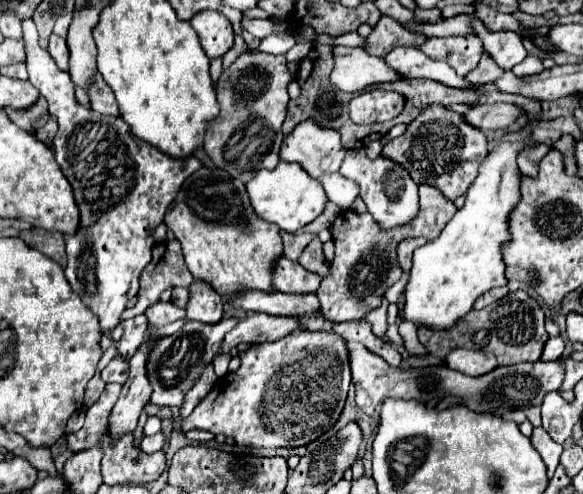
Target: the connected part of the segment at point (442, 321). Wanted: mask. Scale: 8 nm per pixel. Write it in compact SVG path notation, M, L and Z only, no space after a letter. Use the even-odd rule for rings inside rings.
M524 138L522 142L498 142L488 152L486 160L478 168L478 176L466 192L464 206L446 224L442 234L414 252L414 264L410 270L410 282L406 286L404 316L414 324L426 324L434 330L454 326L464 318L478 296L484 292L506 286L506 264L502 260L502 248L510 242L508 220L512 210L520 202L520 178L516 158L526 146L534 146L536 138Z

